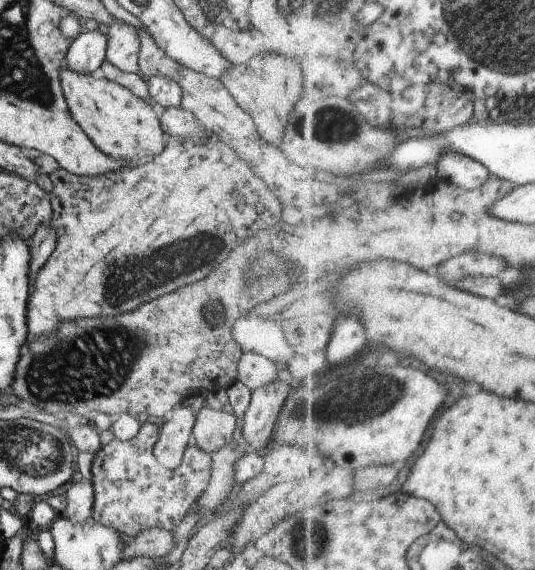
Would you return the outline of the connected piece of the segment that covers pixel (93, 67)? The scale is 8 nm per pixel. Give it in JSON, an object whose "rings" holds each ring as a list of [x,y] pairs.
{"rings":[[[85,30],[70,44],[63,65],[82,75],[98,74],[106,61],[106,46],[105,35]]]}

